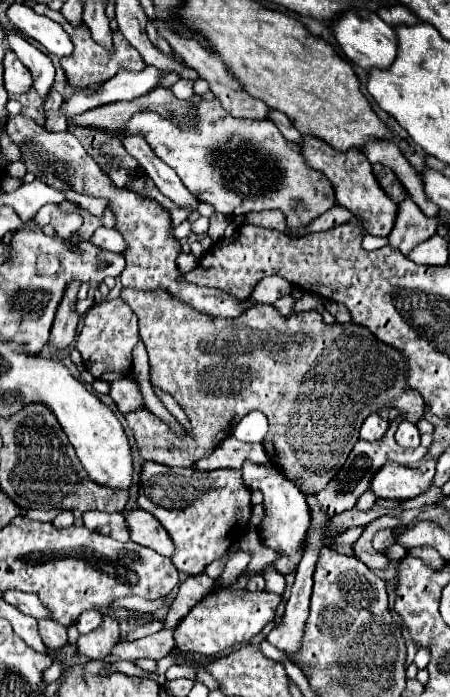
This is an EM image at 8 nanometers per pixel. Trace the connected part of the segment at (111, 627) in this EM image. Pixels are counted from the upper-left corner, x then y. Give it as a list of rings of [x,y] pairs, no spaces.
[[[105,615],[103,623],[95,631],[91,631],[87,635],[79,635],[77,651],[89,659],[103,659],[117,645],[119,633],[121,633],[119,623],[115,619],[111,619],[109,615]]]

